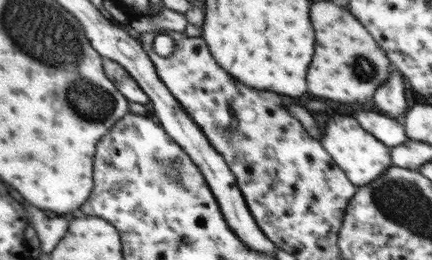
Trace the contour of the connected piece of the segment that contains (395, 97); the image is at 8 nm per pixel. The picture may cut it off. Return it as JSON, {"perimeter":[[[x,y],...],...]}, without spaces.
{"perimeter":[[[391,64],[391,76],[375,90],[372,100],[380,113],[401,120],[408,108],[409,94],[406,79]]]}

